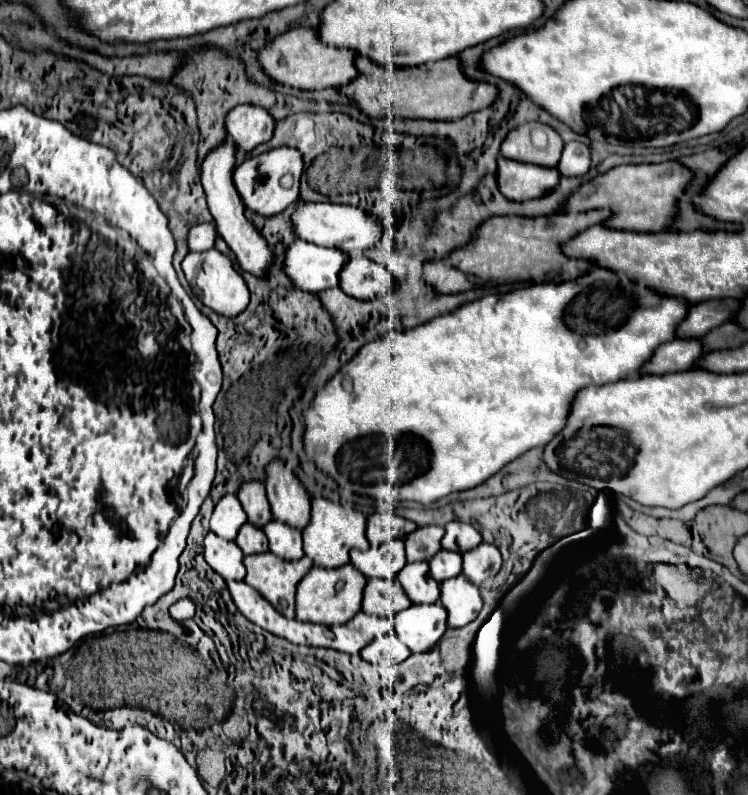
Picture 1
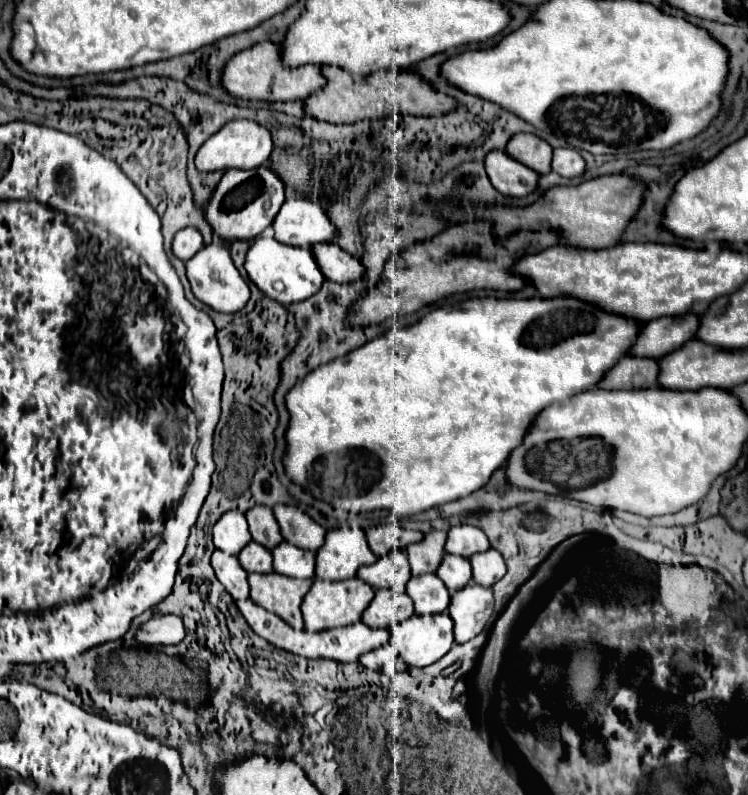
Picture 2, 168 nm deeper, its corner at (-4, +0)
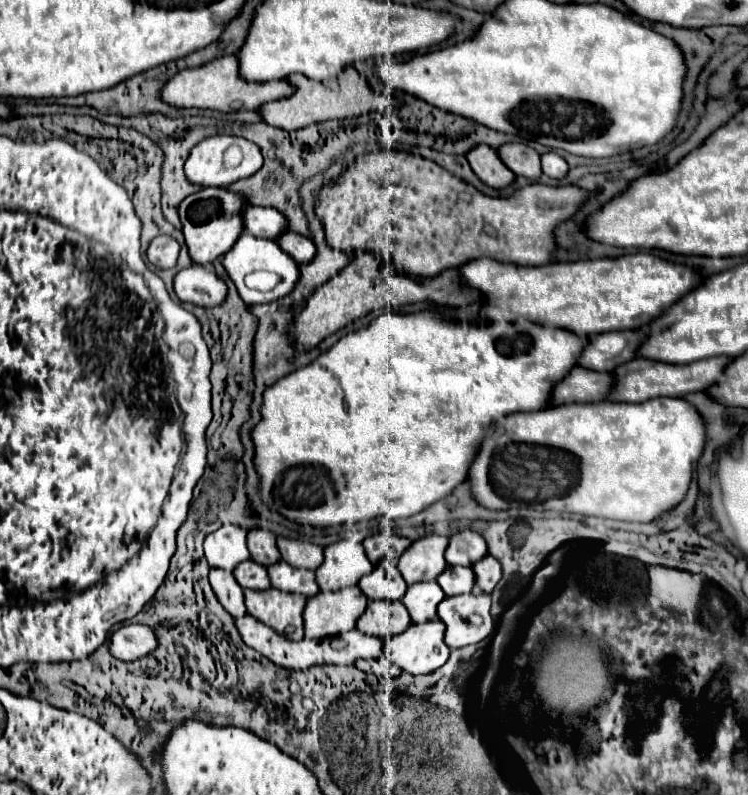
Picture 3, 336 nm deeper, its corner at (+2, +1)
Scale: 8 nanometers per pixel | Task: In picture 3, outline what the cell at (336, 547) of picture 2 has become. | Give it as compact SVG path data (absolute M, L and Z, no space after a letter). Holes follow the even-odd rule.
M341 539L325 547L325 559L317 567L317 583L321 591L339 591L357 585L359 579L373 571L363 545Z

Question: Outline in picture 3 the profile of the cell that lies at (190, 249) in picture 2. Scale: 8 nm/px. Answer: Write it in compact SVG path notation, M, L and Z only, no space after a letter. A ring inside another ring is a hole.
M159 235L151 241L149 249L147 249L147 257L153 265L161 267L161 269L169 269L175 267L177 257L179 257L179 243L175 237L171 235Z

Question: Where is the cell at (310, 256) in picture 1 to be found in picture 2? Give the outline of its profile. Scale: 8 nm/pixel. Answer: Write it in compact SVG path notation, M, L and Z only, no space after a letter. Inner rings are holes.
M257 236L253 244L249 246L245 254L245 270L249 280L271 300L289 306L291 302L301 302L309 296L313 296L321 284L323 284L323 274L317 268L317 262L313 260L313 254L309 248L289 248L287 244L281 244L269 236ZM273 282L283 282L285 292L275 292Z

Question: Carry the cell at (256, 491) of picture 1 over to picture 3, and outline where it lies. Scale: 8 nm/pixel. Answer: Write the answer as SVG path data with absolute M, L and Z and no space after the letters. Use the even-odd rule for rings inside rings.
M255 527L247 533L247 545L249 545L249 553L251 559L255 559L261 565L271 565L277 563L281 559L279 549L275 545L275 535L269 529L261 529Z

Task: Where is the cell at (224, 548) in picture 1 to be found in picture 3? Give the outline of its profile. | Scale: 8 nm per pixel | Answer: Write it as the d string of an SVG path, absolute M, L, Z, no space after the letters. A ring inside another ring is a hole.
M211 569L209 573L211 587L219 599L219 603L233 615L245 615L245 603L243 603L243 589L235 581L235 575L231 571L219 571Z

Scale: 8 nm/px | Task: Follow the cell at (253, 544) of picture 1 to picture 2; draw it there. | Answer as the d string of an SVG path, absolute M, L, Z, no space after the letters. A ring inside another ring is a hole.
M247 544L247 548L241 550L237 556L245 572L257 572L257 574L269 574L273 572L273 558L267 548L261 548L261 544Z

